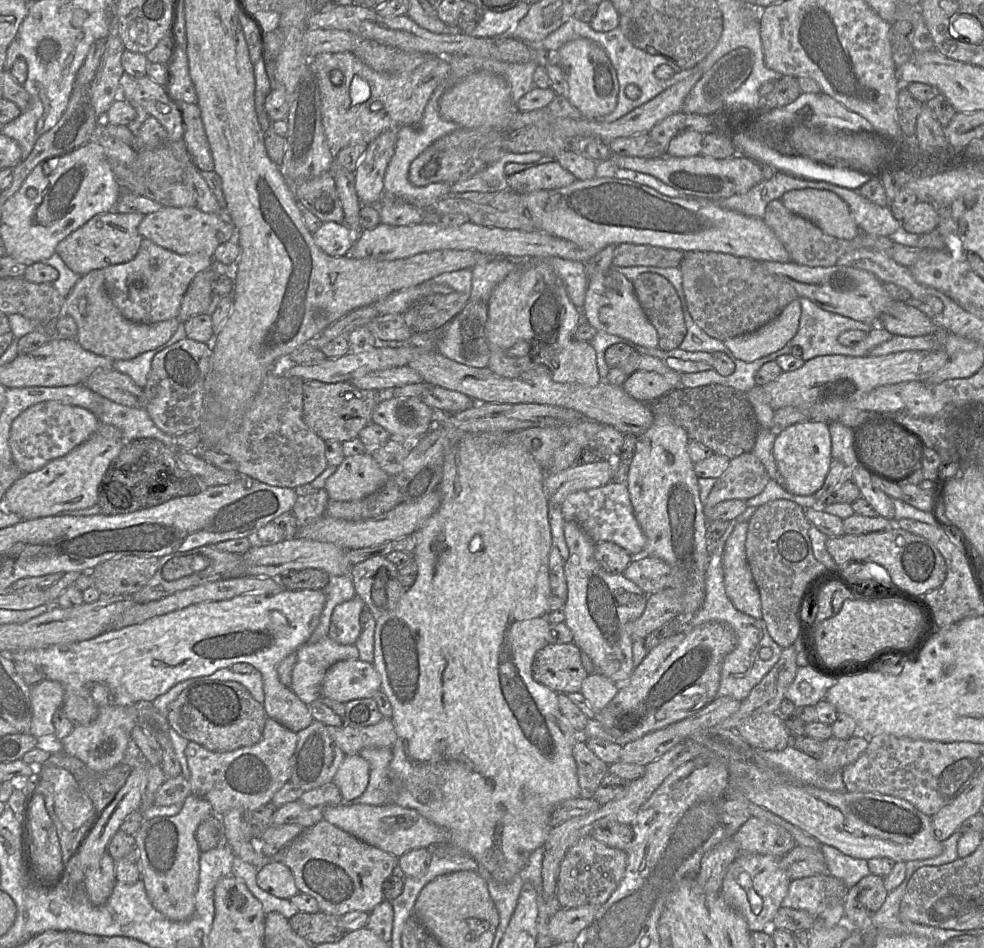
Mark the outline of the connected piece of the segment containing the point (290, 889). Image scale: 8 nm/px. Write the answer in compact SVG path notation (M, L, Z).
M270 862L259 868L258 886L265 892L281 899L291 899L299 894L291 870L281 862Z

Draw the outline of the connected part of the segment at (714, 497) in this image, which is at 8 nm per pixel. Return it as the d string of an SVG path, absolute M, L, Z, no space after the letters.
M747 452L729 460L729 465L717 479L704 504L704 515L725 500L748 500L763 491L770 477L762 462Z

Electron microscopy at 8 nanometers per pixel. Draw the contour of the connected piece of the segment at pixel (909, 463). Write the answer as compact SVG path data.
M883 418L875 422L864 422L855 429L854 440L861 461L883 475L905 479L921 468L923 448L894 420Z

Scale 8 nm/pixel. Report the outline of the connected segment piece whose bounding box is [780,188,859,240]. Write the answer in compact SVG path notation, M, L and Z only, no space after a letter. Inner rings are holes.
M792 190L780 201L790 212L811 221L827 235L850 240L858 234L859 227L848 204L829 190Z

